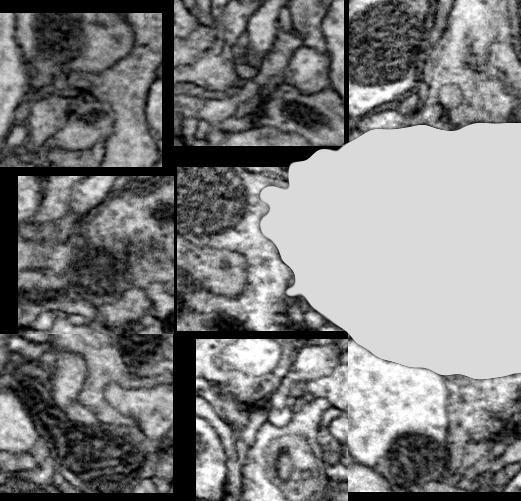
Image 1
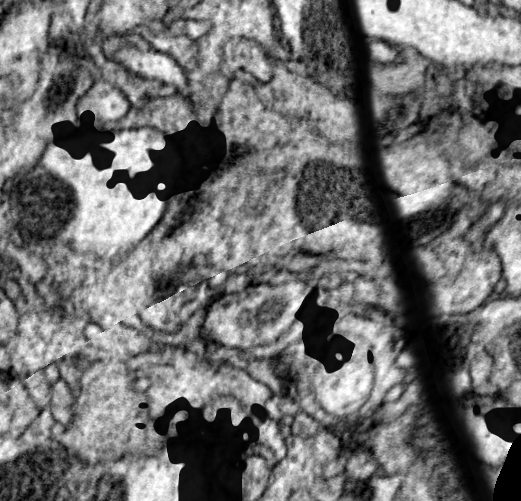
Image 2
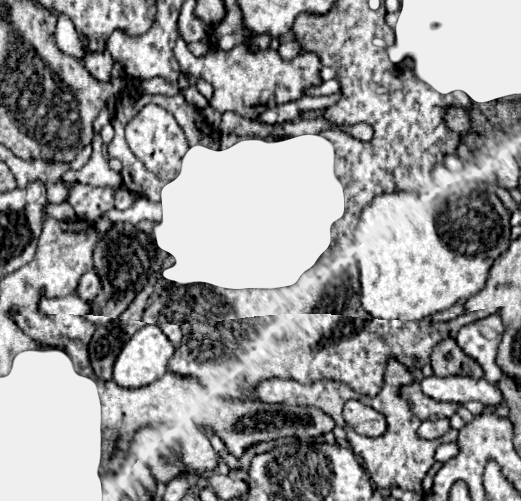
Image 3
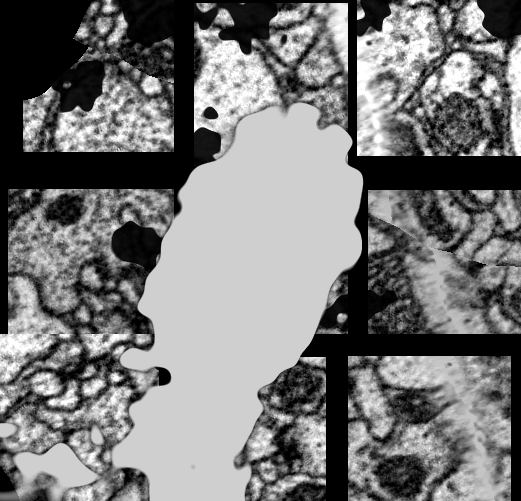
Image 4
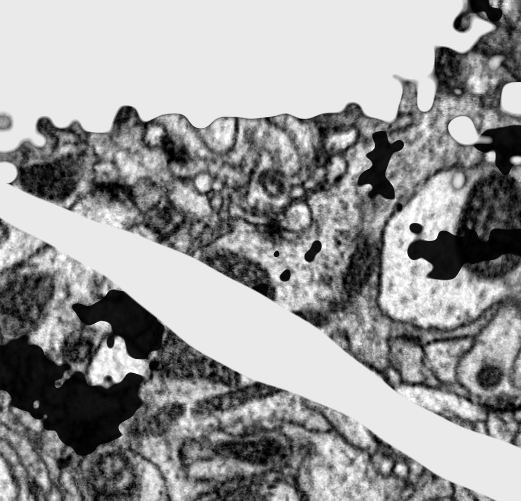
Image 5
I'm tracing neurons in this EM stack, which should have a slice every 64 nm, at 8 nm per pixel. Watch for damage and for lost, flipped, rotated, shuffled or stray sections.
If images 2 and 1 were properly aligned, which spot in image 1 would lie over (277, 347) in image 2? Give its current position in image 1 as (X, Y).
(220, 426)

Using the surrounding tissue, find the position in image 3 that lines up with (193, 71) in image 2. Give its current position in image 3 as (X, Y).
(413, 392)

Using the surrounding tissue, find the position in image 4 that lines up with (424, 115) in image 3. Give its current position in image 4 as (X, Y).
(103, 125)

